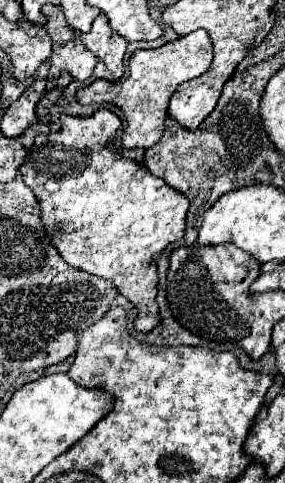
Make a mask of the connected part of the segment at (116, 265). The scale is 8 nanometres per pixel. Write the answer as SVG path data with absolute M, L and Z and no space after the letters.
M99 108L87 118L61 116L61 126L63 128L57 134L37 136L25 164L21 166L23 182L35 192L41 204L41 218L47 236L65 262L113 282L117 290L139 310L135 328L139 332L151 332L161 322L157 306L157 260L171 242L183 238L189 200L181 192L169 188L169 184L161 178L147 172L143 164L123 158L107 148L109 138L113 138L113 130L121 128L121 118L111 110Z

